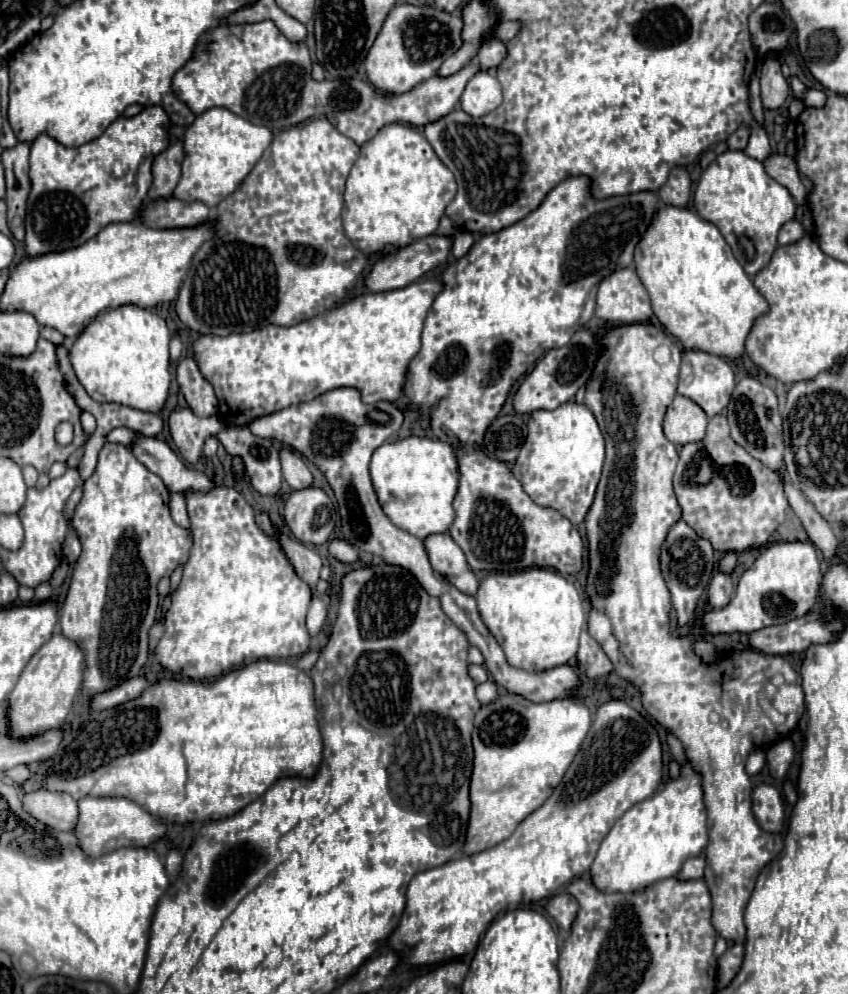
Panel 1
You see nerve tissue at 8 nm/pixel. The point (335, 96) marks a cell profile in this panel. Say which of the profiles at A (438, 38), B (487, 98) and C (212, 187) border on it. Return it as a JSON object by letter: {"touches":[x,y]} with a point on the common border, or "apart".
{"A":{"touches":[396,93]},"B":{"touches":[468,81]},"C":{"touches":[238,115]}}

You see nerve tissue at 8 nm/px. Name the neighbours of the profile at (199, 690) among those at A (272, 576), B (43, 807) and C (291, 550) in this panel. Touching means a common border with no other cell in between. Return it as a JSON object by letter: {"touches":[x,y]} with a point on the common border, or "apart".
{"A":{"touches":[232,669]},"B":{"touches":[61,791]},"C":"apart"}

